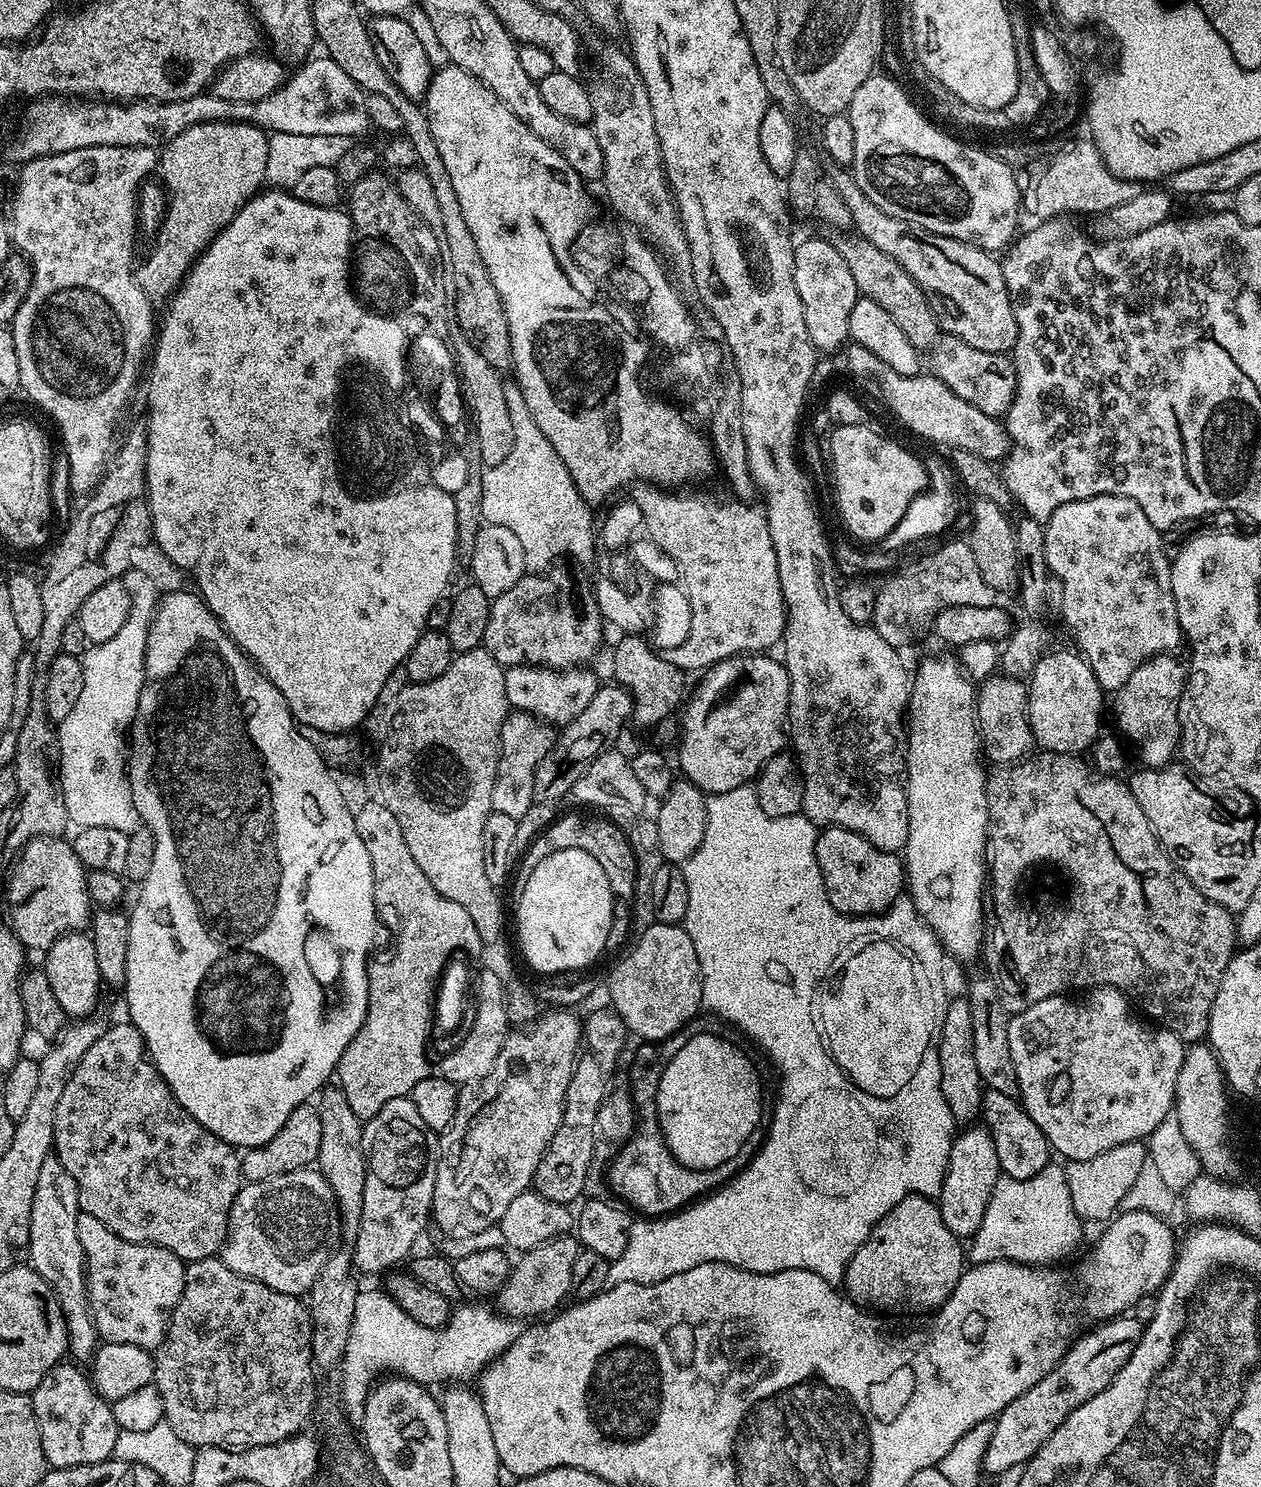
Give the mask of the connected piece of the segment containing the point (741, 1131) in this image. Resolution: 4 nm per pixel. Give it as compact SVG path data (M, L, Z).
M710 1032L698 1034L694 1038L690 1038L690 1042L686 1042L686 1046L682 1046L682 1050L678 1050L678 1054L674 1054L674 1058L670 1058L670 1066L666 1066L666 1070L662 1070L662 1082L658 1082L658 1098L656 1099L656 1121L660 1123L660 1135L663 1147L665 1144L672 1151L669 1152L671 1159L687 1168L714 1168L722 1166L722 1162L730 1162L730 1158L738 1154L743 1144L750 1137L750 1134L753 1134L756 1128L761 1127L760 1076L756 1073L755 1066L730 1041L731 1039L722 1036L713 1036Z

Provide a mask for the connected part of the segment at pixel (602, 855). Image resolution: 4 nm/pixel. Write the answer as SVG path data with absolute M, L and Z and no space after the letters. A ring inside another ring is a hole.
M572 812L569 816L560 816L528 849L523 852L518 860L518 872L520 868L521 877L526 878L534 870L534 866L538 866L538 862L542 862L550 854L554 854L558 850L586 850L586 854L590 854L590 858L598 858L598 866L602 866L602 870L606 870L606 878L612 887L613 897L620 896L625 902L631 901L635 894L636 880L636 860L635 852L632 849L631 842L623 830L611 820L611 818L603 818L600 814L592 814L596 816L579 816L578 813Z

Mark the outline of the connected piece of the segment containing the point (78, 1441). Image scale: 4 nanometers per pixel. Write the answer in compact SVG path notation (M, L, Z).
M72 1362L57 1364L56 1367L48 1371L46 1378L42 1378L42 1382L38 1382L38 1386L30 1394L38 1422L38 1430L42 1438L42 1450L52 1468L101 1464L103 1460L113 1459L114 1442L118 1442L120 1427L118 1422L114 1422L111 1403L96 1393L96 1389L92 1387L91 1379L85 1373L83 1376L75 1367L79 1368Z

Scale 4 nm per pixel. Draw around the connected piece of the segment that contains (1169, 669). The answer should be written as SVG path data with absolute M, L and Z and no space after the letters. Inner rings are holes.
M1161 654L1142 662L1142 666L1126 678L1122 687L1115 689L1116 701L1113 704L1111 701L1110 712L1112 708L1116 715L1116 724L1121 732L1119 735L1125 741L1133 740L1137 744L1136 752L1140 755L1141 765L1163 768L1177 755L1181 743L1179 702L1186 679L1188 669L1185 661L1180 661L1176 654Z

